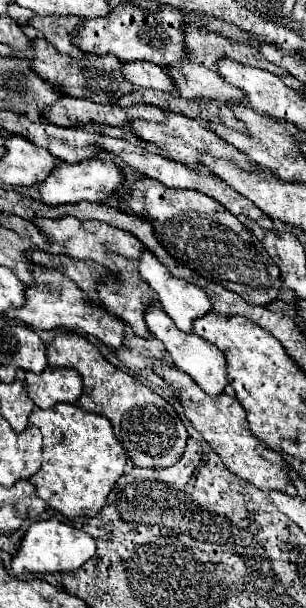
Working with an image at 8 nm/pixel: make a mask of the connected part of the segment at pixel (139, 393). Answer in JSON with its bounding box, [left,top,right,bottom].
[47,332,187,468]

